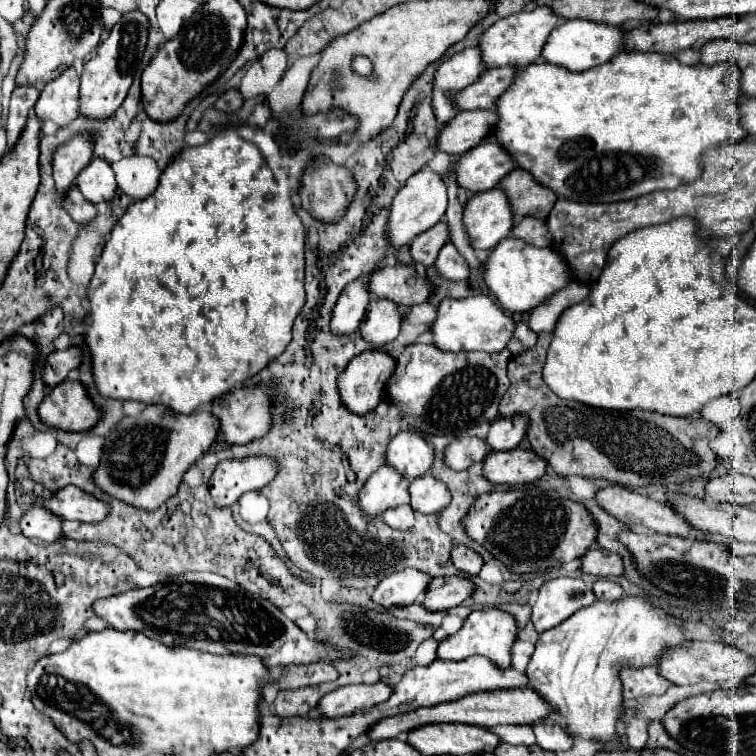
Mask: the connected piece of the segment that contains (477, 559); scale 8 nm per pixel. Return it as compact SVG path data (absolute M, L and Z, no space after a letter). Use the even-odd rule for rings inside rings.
M453 545L451 559L453 559L457 569L461 569L469 575L477 575L481 571L481 565L483 565L481 555L477 551L473 551L471 547L465 547L465 545Z

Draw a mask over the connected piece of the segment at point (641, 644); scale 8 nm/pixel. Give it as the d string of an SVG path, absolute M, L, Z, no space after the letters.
M623 595L617 601L595 601L591 607L583 607L551 631L539 635L531 661L527 665L527 677L531 679L531 687L553 705L555 713L563 717L565 731L571 737L581 737L589 741L597 741L603 745L603 751L619 749L617 725L623 717L623 685L619 679L619 671L625 667L645 667L657 663L667 649L683 647L687 641L685 629L681 623L675 623L671 617L663 617L659 609L649 603L645 597Z

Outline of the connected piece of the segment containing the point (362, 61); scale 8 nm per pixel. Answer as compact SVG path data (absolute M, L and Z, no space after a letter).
M355 55L355 59L351 61L351 69L363 77L371 77L373 75L373 67L371 61L365 59L365 55Z

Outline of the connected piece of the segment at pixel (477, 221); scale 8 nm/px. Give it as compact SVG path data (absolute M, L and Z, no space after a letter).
M495 187L469 199L465 205L463 223L473 249L493 249L499 241L509 237L511 227L515 225L515 215L507 195Z

